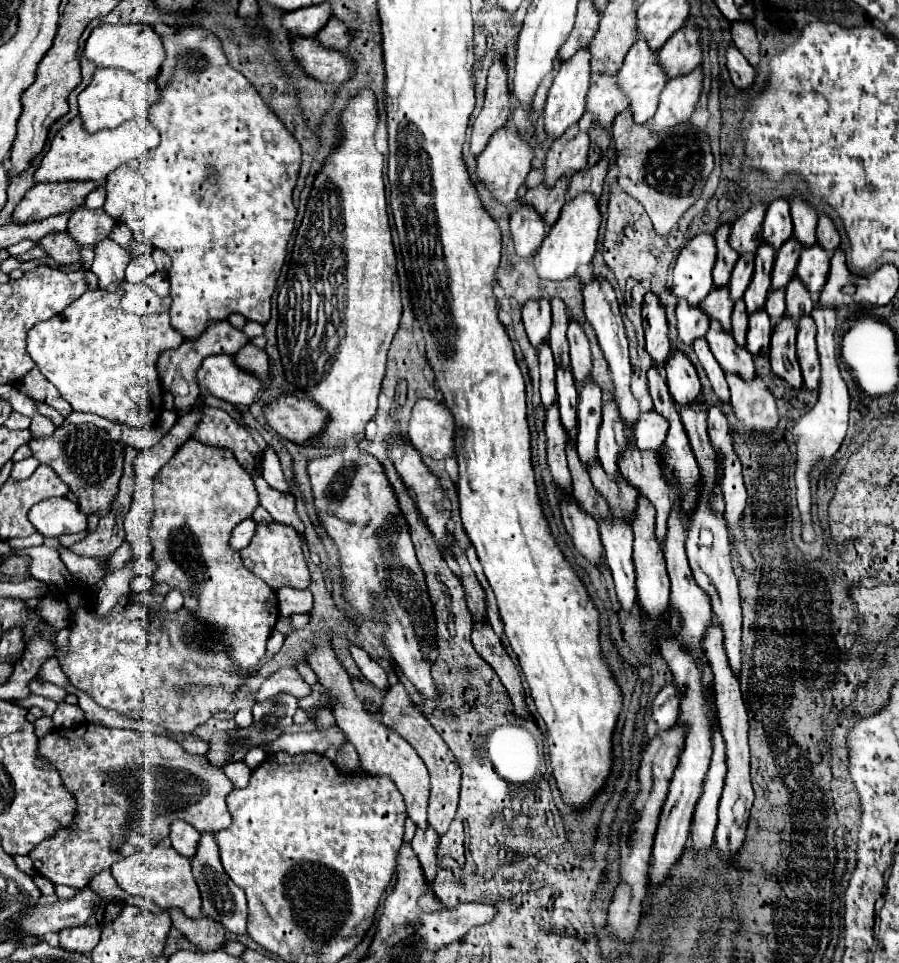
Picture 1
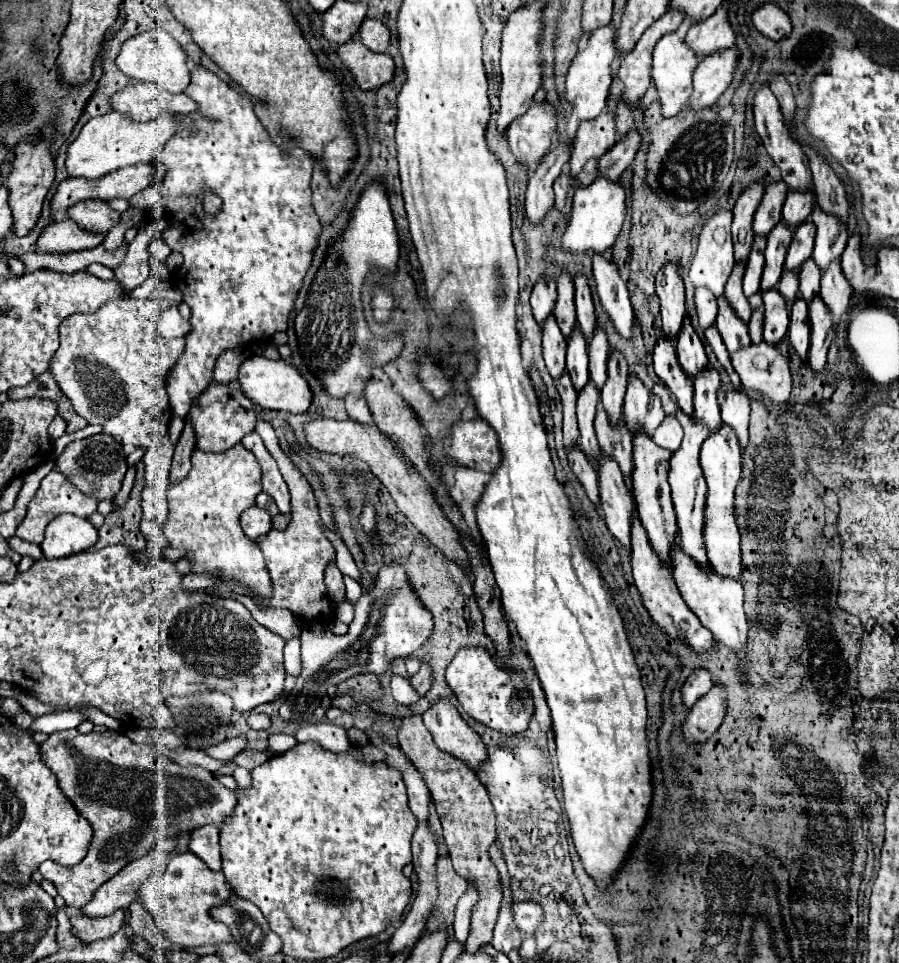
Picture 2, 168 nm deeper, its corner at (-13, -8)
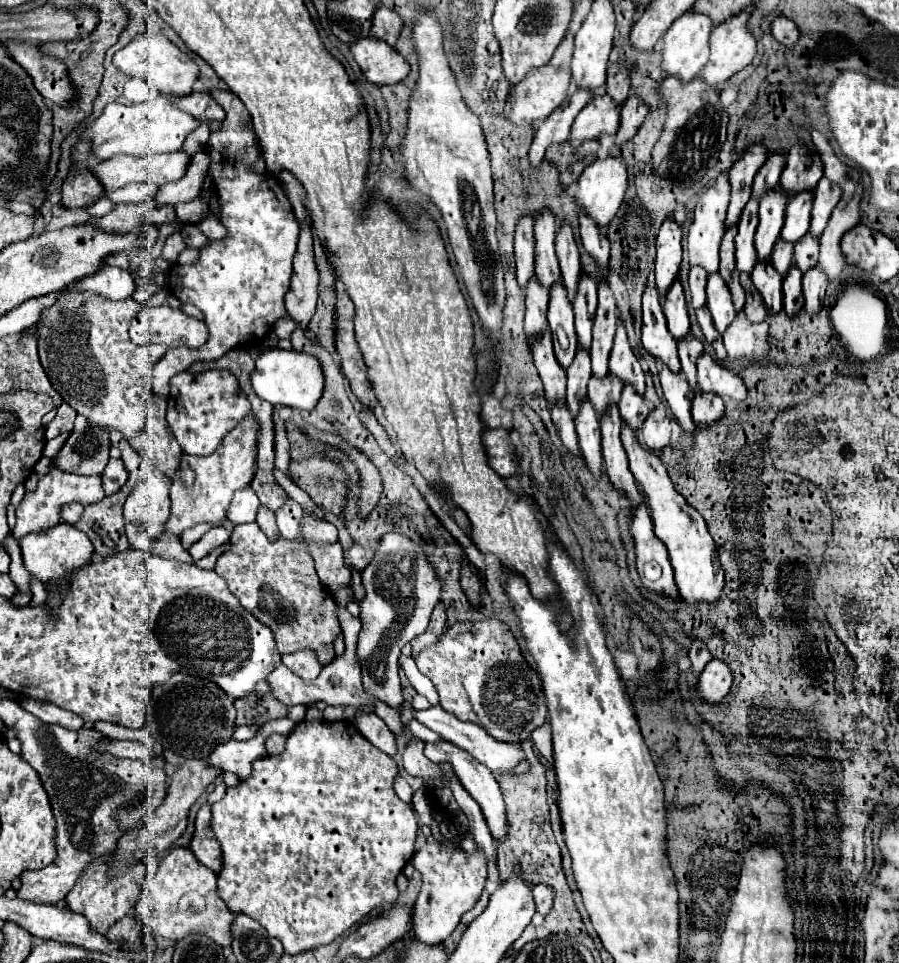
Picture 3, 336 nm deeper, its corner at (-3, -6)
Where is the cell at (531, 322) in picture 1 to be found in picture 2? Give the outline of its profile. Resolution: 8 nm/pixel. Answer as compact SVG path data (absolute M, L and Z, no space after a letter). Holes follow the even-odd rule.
M540 276L536 280L532 296L530 296L530 304L538 324L542 324L546 316L552 314L556 304L556 280L552 276Z

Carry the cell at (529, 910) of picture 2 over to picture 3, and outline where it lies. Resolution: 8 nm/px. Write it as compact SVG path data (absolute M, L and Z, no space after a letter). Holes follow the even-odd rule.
M538 884L538 886L532 888L532 896L534 896L534 902L536 902L536 912L546 916L552 908L552 890L544 884Z

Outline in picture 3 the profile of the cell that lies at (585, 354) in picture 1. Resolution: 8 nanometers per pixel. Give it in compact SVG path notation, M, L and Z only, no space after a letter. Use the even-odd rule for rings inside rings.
M562 226L556 234L556 256L560 260L560 268L562 268L562 282L568 290L568 296L574 298L576 290L578 290L578 282L580 282L580 252L578 246L574 242L572 236L572 228L570 226Z

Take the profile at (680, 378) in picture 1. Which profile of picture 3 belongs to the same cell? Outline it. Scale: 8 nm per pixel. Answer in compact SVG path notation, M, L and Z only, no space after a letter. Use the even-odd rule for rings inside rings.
M678 280L672 284L662 306L664 306L664 314L668 320L668 330L670 330L672 338L676 338L676 340L688 338L692 334L692 330L690 330L690 322L688 322L684 292L682 292L682 286Z

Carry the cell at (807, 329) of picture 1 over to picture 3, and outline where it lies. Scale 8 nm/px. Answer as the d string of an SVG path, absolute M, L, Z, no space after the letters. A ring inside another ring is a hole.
M812 268L806 272L806 276L802 278L802 292L804 292L804 310L808 314L818 314L824 306L824 294L826 294L826 274L822 274L822 270Z

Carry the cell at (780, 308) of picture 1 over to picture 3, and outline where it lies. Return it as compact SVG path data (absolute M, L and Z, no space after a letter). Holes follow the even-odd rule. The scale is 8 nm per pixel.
M778 240L776 246L774 246L774 254L770 256L770 262L772 262L772 266L774 266L782 276L784 276L784 274L790 270L790 266L792 266L792 252L794 252L794 246L790 246L790 244L782 242L782 240Z

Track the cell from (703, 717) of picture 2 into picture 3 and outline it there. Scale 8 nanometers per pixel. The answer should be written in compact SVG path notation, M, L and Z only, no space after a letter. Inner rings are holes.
M712 660L700 674L696 692L704 702L708 702L710 706L716 706L728 694L730 686L732 686L730 668L720 660Z

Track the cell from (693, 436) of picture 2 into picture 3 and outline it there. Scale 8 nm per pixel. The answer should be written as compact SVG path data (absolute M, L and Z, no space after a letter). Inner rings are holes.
M662 368L660 372L660 382L662 382L662 392L664 392L664 400L668 402L674 418L680 422L682 430L686 436L694 436L696 426L690 418L690 406L694 400L692 390L688 388L686 380L682 374L674 374L668 368Z

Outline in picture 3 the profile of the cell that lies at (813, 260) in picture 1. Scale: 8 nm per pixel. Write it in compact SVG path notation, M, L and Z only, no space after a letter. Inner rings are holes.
M822 178L818 182L818 186L814 190L814 206L812 206L812 224L810 224L812 236L822 236L840 196L842 196L840 188L836 184L832 184L830 180Z

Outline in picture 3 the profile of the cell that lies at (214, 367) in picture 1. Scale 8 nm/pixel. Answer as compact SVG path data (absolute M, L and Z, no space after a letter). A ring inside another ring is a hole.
M270 348L258 356L256 368L250 374L250 382L252 382L256 396L274 406L280 404L280 406L296 408L296 410L312 410L318 398L322 396L324 376L314 356L304 354L304 352L294 352L294 350Z

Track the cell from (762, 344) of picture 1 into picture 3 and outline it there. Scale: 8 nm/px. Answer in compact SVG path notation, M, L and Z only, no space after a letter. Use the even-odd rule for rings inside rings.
M758 262L752 270L752 282L762 296L768 314L778 314L782 310L782 276L770 262Z

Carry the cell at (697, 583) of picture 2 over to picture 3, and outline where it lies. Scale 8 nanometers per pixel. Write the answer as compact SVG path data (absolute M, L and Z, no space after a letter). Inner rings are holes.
M622 426L620 438L622 438L622 446L630 460L630 470L634 474L634 478L644 488L644 496L648 500L650 516L654 522L654 534L668 550L668 558L674 568L674 578L676 578L676 586L680 590L682 600L692 606L716 604L724 590L724 570L720 566L716 544L706 528L704 518L686 502L686 498L682 498L674 490L674 484L672 484L664 464L660 462L660 458L654 452L640 446L636 442L634 432L628 426Z

